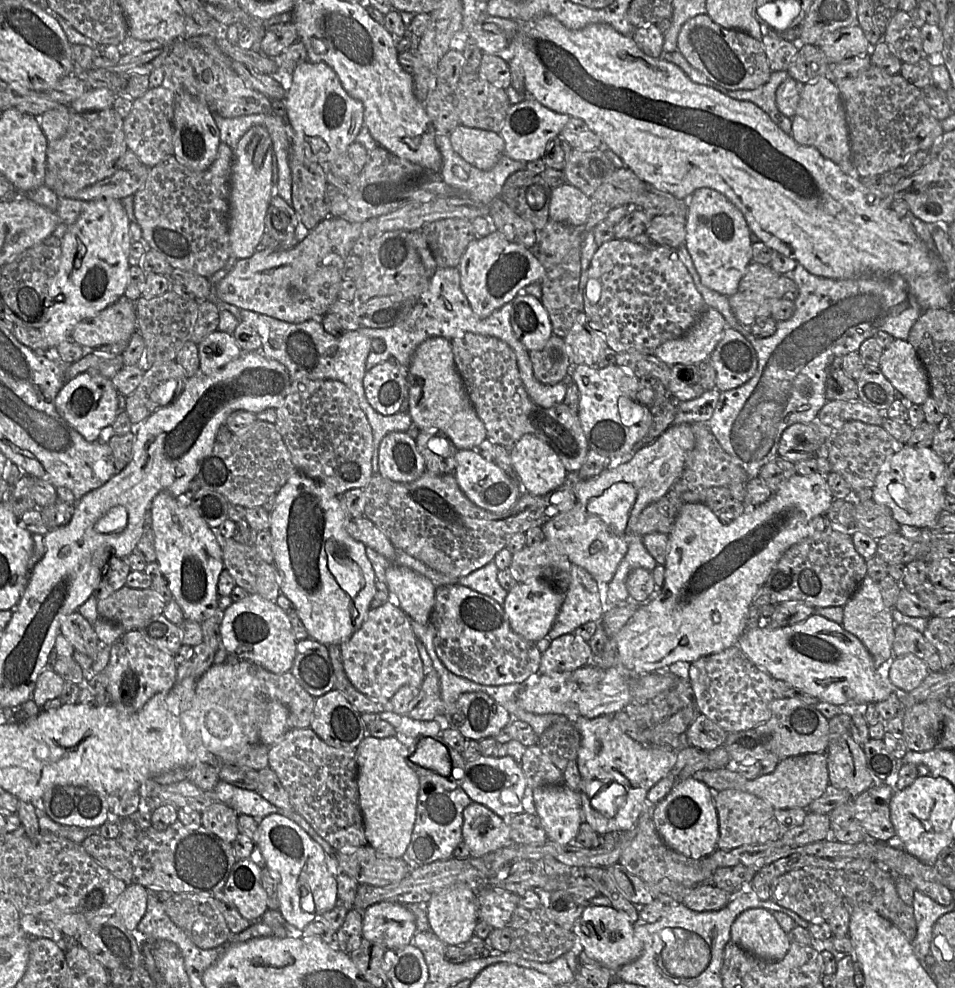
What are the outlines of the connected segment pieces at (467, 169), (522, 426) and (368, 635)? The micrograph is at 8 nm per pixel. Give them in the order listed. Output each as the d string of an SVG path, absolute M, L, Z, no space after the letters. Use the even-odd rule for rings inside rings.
M436 135L435 143L442 157L442 166L438 174L445 184L469 197L480 206L488 207L497 199L502 191L506 179L517 171L525 170L525 162L516 161L502 155L497 163L488 171L482 171L462 160L453 150L449 136Z
M465 333L451 341L456 368L468 397L485 425L487 439L511 448L522 436L533 435L558 455L569 473L577 473L590 450L578 413L564 403L542 408L529 397L520 378L514 351L504 341L475 333Z
M387 601L378 608L370 609L361 627L340 644L345 673L352 685L367 697L382 704L390 704L391 698L404 685L421 688L427 674L410 621L411 619L398 604Z

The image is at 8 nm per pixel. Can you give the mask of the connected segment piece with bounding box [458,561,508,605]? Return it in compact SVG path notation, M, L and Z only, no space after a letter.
M491 561L469 575L459 578L458 584L487 595L503 605L508 592L498 582L498 571L495 562Z

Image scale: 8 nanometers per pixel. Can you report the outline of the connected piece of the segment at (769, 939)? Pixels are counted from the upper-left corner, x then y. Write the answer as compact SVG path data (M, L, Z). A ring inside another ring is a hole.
M752 908L741 913L731 926L731 941L746 952L766 961L779 961L791 942L772 912Z

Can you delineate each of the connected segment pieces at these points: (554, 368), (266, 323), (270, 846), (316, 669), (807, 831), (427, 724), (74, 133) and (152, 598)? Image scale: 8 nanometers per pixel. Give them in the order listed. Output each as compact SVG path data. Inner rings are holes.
M554 334L539 351L529 352L534 377L544 385L555 385L566 380L572 367L569 350Z
M241 309L240 314L241 319L253 326L261 337L262 347L258 352L284 365L292 382L304 379L338 380L357 395L373 431L372 471L373 474L379 473L379 449L382 439L390 432L407 432L414 424L409 412L385 416L378 413L366 398L363 379L367 372L366 361L372 351L372 339L357 330L333 336L324 329L320 319L290 323L245 309Z
M270 814L258 824L256 848L261 853L263 865L266 866L278 882L279 911L285 920L303 931L315 921L316 916L332 910L338 900L337 883L330 873L325 852L298 824L280 814Z
M307 638L296 644L296 656L290 672L314 698L335 689L335 674L328 646Z
M808 811L801 825L782 833L781 841L785 846L796 848L826 840L830 834L829 815Z
M393 711L381 712L379 718L390 723L397 733L404 734L413 739L440 736L444 725L444 715L432 721L419 721L406 715L399 715Z
M113 109L73 112L69 125L59 139L47 143L47 170L55 172L74 188L83 188L111 176L120 169L120 159L128 149L123 118Z
M124 585L97 601L99 618L119 624L125 631L140 629L148 620L162 615L165 601L153 588L135 589Z

